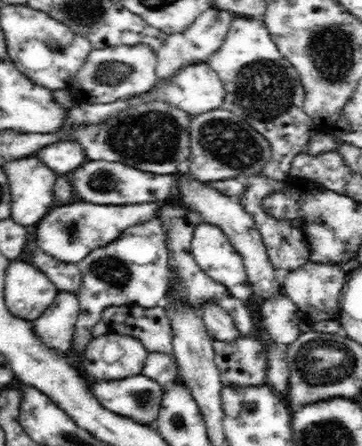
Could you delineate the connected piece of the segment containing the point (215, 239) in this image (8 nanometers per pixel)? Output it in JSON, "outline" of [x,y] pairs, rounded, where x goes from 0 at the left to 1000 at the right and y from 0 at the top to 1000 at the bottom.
{"outline":[[[550,500],[536,509],[530,534],[530,572],[544,592],[591,628],[633,648],[633,655],[666,675],[685,677],[702,657],[691,646],[688,626],[680,621],[680,605],[669,574],[649,561],[633,543],[630,529],[619,525],[608,509],[588,500]]]}

